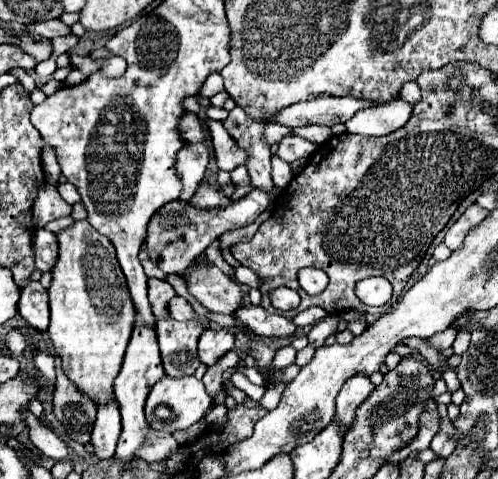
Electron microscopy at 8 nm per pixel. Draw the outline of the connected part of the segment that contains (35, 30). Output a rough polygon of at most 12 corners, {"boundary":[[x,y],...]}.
{"boundary":[[57,20],[27,26],[29,34],[55,38],[69,36],[71,26]]}

